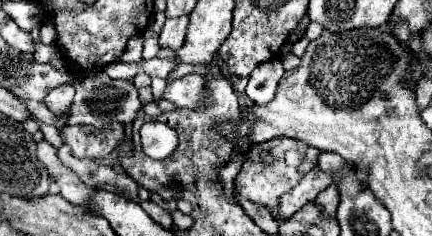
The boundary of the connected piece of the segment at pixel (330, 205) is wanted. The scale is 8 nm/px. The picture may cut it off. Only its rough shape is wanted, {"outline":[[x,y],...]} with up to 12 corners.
{"outline":[[332,184],[316,198],[324,212],[334,216],[338,208],[338,190]]}

